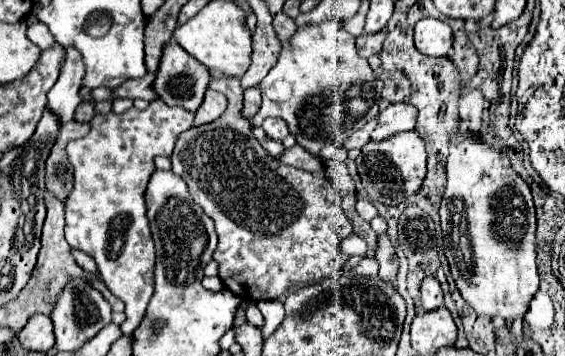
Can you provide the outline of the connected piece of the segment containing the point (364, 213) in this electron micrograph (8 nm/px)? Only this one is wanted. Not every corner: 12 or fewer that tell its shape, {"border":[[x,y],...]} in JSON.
{"border":[[358,199],[356,211],[364,221],[378,217],[376,207],[368,199]]}

